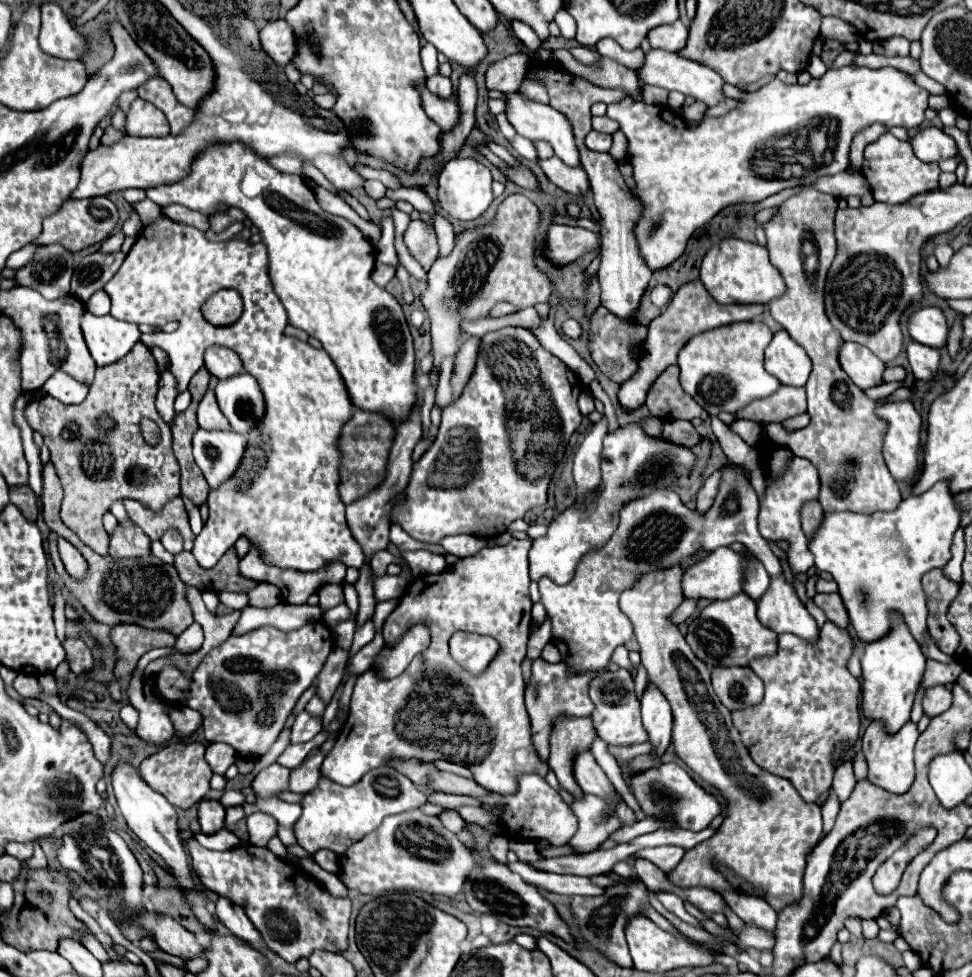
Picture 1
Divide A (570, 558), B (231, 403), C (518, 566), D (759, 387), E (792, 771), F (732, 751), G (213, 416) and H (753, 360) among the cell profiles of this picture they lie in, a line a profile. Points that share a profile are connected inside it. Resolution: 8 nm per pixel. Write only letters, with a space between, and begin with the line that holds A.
A
B
C
D H
E
F
G

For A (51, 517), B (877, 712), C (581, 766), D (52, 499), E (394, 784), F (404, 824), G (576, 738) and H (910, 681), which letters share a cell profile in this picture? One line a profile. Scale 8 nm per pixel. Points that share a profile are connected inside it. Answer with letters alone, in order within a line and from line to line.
A D
B H
C
E
F
G

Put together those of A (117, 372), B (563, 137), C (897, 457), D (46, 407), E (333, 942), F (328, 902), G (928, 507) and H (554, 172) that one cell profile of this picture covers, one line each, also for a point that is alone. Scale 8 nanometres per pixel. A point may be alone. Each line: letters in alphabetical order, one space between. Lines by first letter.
A D
B
C
E F
G
H

